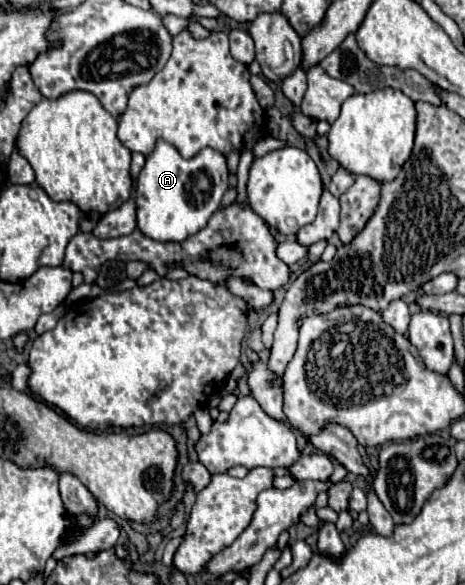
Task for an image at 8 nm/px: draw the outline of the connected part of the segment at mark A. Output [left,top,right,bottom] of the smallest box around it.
[137,141,229,241]

